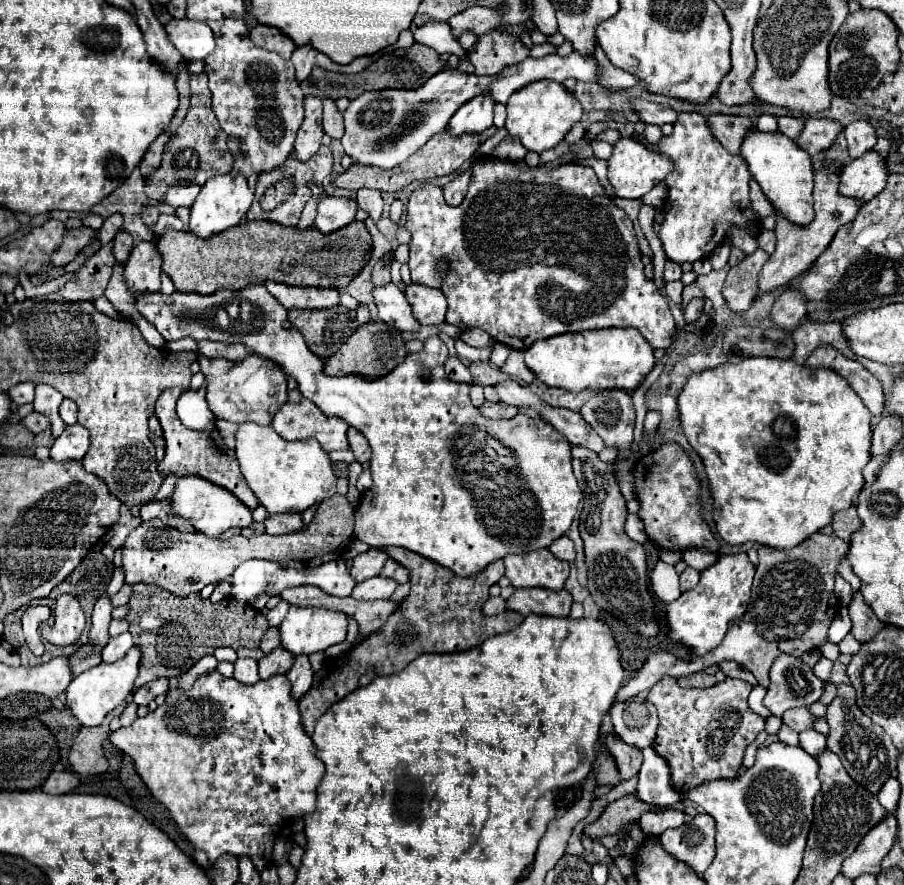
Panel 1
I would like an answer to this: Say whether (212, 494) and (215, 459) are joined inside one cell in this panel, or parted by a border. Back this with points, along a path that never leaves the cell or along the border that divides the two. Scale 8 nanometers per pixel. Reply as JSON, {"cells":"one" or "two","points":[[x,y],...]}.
{"cells":"two","points":[[180,478],[196,475],[198,478],[207,479],[207,481],[216,483],[227,491],[231,491],[237,499],[240,499],[252,510]]}

